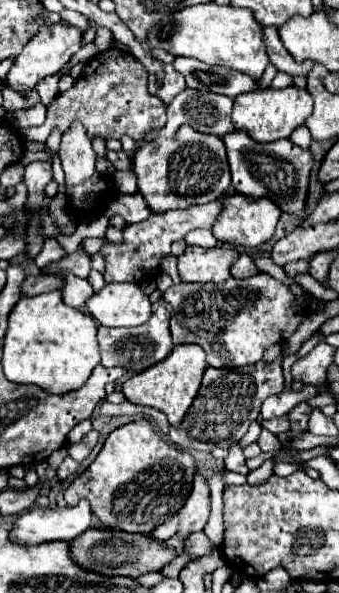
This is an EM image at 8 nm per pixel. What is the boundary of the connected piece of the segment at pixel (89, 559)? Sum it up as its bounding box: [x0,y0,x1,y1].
[70,527,174,577]

